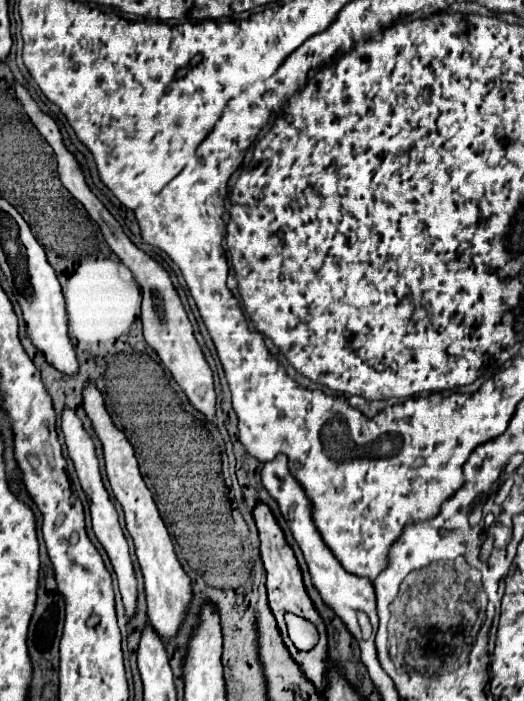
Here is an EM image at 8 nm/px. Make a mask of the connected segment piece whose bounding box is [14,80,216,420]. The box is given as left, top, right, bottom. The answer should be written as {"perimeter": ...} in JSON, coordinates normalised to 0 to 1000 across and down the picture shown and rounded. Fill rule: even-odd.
{"perimeter":[[[27,114],[27,128],[31,128],[31,137],[34,143],[42,146],[46,151],[46,160],[53,163],[53,168],[61,171],[61,177],[73,183],[73,188],[88,197],[88,203],[99,208],[103,220],[107,220],[107,228],[111,228],[111,251],[118,257],[118,262],[134,271],[134,277],[153,285],[164,297],[164,302],[172,305],[172,311],[195,325],[195,334],[206,345],[206,351],[218,357],[218,362],[233,371],[233,377],[256,391],[260,402],[267,405],[271,411],[271,465],[275,465],[275,482],[282,488],[282,494],[305,508],[309,519],[328,531],[328,539],[344,548],[344,553],[355,559],[359,571],[382,585],[393,591],[397,599],[408,599],[408,579],[412,579],[412,562],[408,562],[408,539],[405,539],[405,528],[389,511],[389,502],[385,496],[378,494],[374,482],[370,482],[370,468],[359,456],[359,448],[347,437],[347,428],[324,399],[324,391],[294,371],[286,368],[279,359],[271,359],[260,348],[248,345],[248,340],[237,334],[233,322],[221,317],[221,311],[202,300],[202,294],[176,277],[176,271],[168,268],[164,257],[160,257],[160,245],[145,228],[145,223],[126,211],[122,205],[122,197],[118,197],[118,188],[111,183],[111,177],[103,174],[103,168],[95,168],[92,163],[84,163],[73,148],[61,143],[57,131],[34,120]]]}

